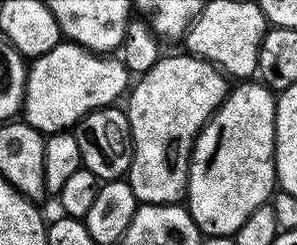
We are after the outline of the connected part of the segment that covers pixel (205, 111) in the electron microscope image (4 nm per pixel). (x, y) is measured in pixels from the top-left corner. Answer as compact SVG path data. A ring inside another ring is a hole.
M187 54L165 55L131 85L126 111L132 135L132 165L126 179L140 204L178 204L185 199L192 142L229 91L229 81L220 69Z

